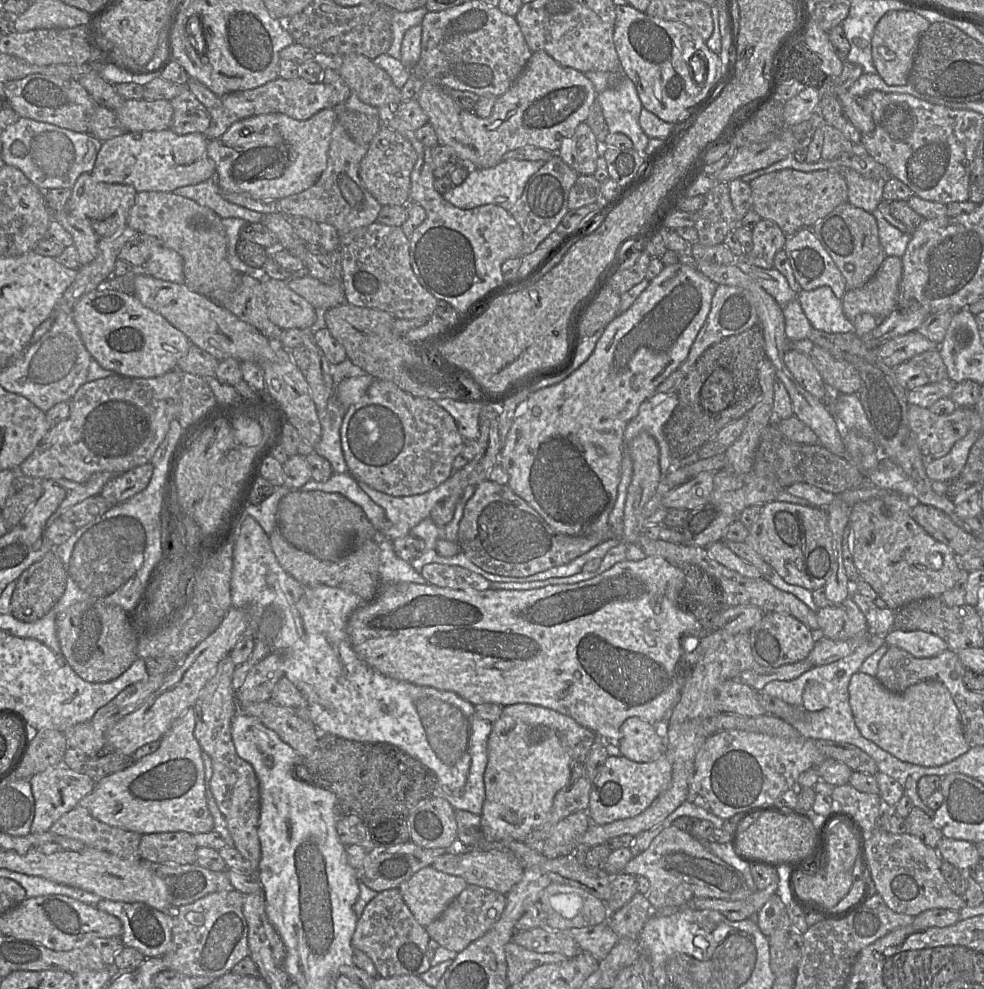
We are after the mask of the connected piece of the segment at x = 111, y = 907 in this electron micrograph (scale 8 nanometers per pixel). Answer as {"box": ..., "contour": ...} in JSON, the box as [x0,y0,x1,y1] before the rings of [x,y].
{"box":[96,899,174,958],"contour":[[[100,899],[96,908],[117,917],[122,924],[121,940],[124,946],[137,949],[146,958],[161,957],[170,947],[174,912],[161,912],[142,902],[121,902]]]}

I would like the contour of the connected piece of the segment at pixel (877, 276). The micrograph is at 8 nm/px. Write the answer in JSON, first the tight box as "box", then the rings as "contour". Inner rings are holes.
{"box":[842,257,902,324],"contour":[[[886,257],[863,287],[846,291],[842,299],[846,318],[853,324],[860,314],[868,313],[881,320],[892,313],[897,308],[902,273],[901,258]]]}

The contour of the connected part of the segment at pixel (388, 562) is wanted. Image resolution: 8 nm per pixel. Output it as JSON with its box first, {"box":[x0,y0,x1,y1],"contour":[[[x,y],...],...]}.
{"box":[379,541,428,584],"contour":[[[389,541],[389,549],[383,544],[380,547],[379,583],[416,583],[428,584],[409,562],[399,558],[394,552],[393,542]]]}

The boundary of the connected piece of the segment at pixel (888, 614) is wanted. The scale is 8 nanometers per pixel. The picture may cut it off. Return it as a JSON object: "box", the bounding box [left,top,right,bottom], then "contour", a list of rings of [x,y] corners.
{"box":[850,582,895,638],"contour":[[[850,582],[850,586],[850,598],[858,605],[864,614],[869,633],[885,638],[886,635],[894,629],[895,611],[889,608],[877,607],[870,598],[854,590],[854,583]]]}

